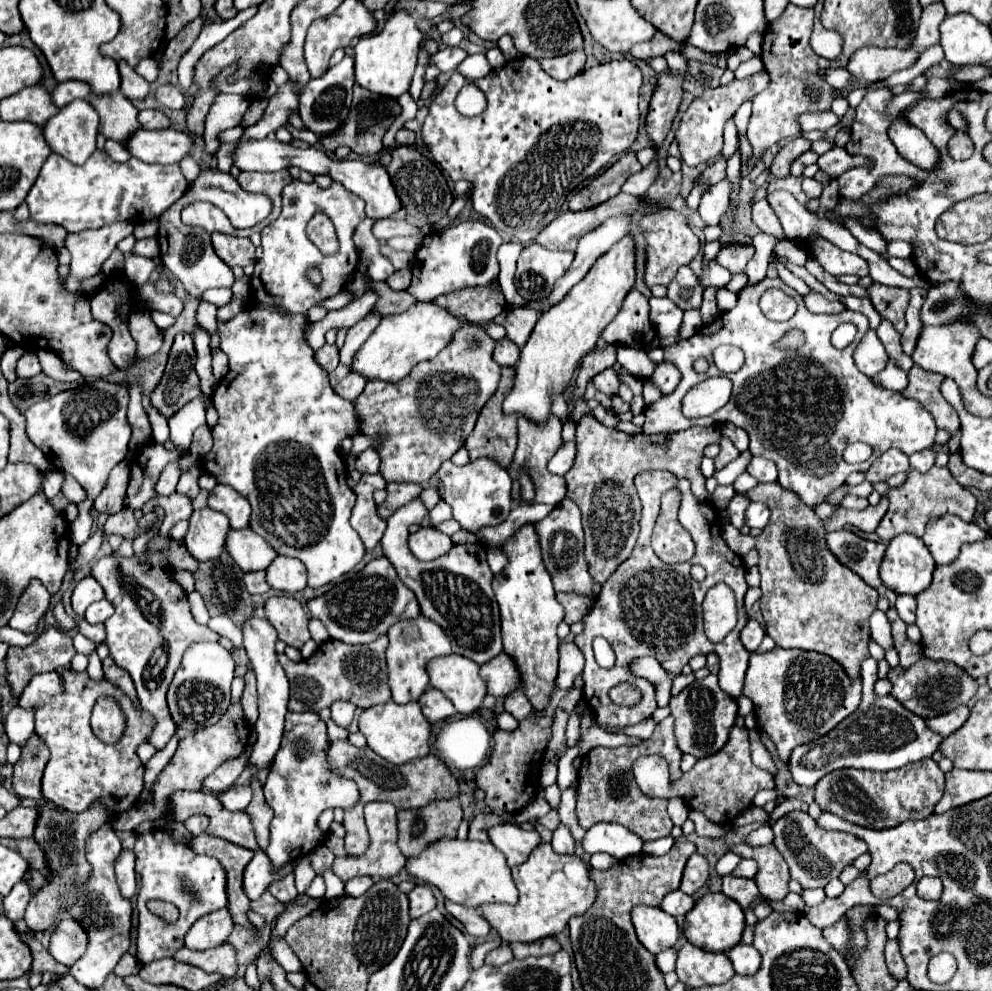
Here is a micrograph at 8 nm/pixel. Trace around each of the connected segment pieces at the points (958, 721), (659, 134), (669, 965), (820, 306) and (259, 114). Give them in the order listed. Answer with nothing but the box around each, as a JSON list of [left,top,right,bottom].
[[926,705,970,737],[646,51,688,147],[656,949,676,975],[804,291,844,313],[240,99,268,129]]

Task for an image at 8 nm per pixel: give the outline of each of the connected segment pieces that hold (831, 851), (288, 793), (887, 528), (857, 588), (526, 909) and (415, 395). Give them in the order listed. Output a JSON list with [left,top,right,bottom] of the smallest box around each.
[[772,811,868,889],[264,711,360,869],[876,465,976,543],[722,483,878,679],[482,843,596,941],[354,325,500,483]]

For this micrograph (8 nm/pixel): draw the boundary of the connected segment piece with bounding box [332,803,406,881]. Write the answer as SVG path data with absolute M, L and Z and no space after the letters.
M368 803L366 805L366 827L370 829L370 845L362 855L348 855L348 857L336 857L332 871L342 879L348 881L358 875L370 875L370 877L394 877L400 873L400 869L406 863L406 857L400 853L396 845L396 807L392 803Z

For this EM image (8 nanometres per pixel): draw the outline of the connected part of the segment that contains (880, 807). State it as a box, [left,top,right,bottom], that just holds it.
[814,759,944,829]

